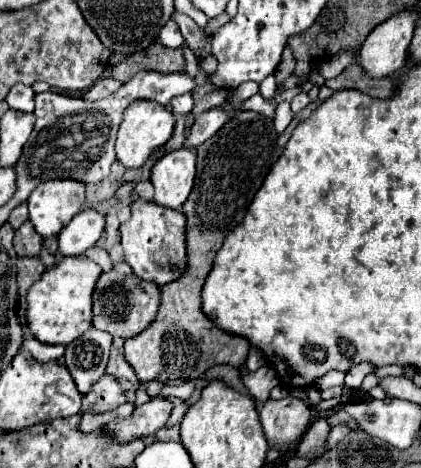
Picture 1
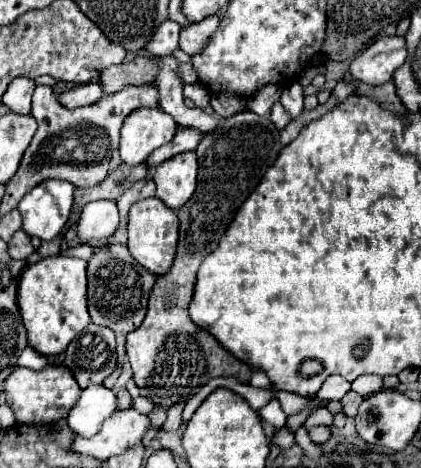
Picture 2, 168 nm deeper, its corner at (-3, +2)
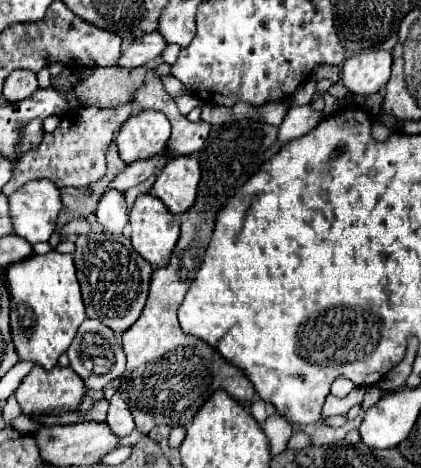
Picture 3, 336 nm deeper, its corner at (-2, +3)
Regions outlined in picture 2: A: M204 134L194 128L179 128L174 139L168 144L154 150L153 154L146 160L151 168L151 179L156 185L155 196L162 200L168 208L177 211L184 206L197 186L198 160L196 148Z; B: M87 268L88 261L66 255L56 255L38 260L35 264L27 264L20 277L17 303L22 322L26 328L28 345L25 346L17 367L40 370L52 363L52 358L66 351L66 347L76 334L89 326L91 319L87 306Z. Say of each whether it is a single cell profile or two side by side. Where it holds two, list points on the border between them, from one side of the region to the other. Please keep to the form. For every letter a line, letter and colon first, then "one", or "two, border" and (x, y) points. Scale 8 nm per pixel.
A: two, border (194, 151), (189, 150), (176, 153), (151, 169)
B: two, border (28, 345), (40, 352), (51, 358)

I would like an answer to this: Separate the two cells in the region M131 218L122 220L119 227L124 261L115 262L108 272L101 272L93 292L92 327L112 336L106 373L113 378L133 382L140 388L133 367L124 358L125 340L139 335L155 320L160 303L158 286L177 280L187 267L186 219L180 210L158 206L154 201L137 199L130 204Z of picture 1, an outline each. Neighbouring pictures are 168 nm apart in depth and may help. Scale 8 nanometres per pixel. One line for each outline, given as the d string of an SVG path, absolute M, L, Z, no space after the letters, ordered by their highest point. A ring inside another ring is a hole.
M144 199L133 201L128 210L131 210L131 218L127 222L123 219L119 227L124 261L137 277L158 286L180 278L187 267L186 219L183 212Z
M115 262L108 272L101 272L95 284L93 292L92 327L112 336L110 357L106 367L106 373L113 378L127 379L133 382L135 390L140 388L140 380L137 378L133 367L124 358L125 340L139 335L147 326L155 320L160 303L160 290L158 284L147 282L134 274L127 262Z

